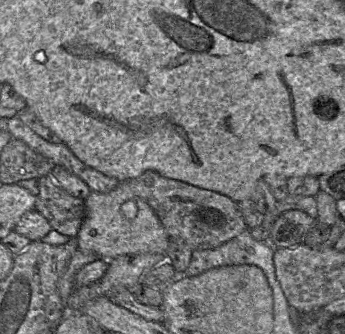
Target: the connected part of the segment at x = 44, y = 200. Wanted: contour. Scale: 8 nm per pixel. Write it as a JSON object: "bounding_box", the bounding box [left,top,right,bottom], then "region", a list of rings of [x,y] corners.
{"bounding_box":[35,173,86,239],"region":[[[51,173],[38,179],[39,194],[36,196],[35,209],[49,222],[52,229],[75,239],[86,215],[85,201],[74,197],[61,188]]]}

